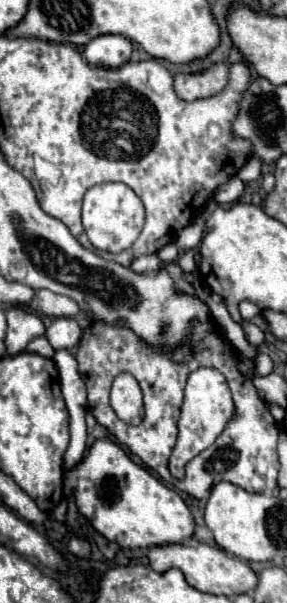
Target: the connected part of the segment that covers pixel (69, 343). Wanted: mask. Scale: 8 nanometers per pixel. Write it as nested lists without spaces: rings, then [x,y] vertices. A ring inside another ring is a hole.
[[[62,317],[62,319],[54,319],[52,325],[46,329],[46,339],[50,341],[50,345],[54,347],[54,351],[58,349],[66,349],[72,351],[78,341],[80,341],[82,329],[78,327],[78,323],[70,317]]]

